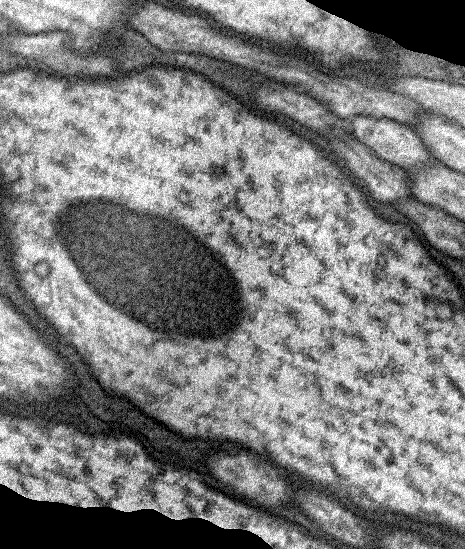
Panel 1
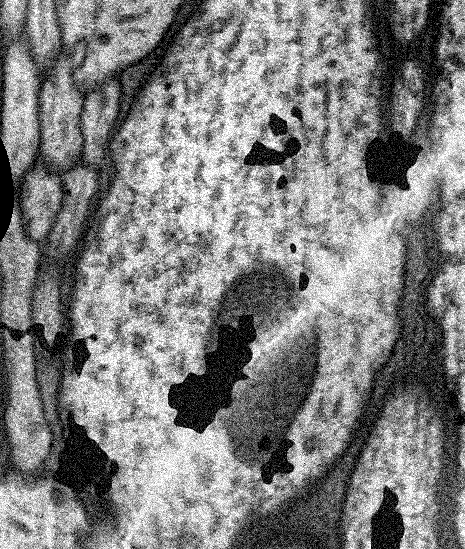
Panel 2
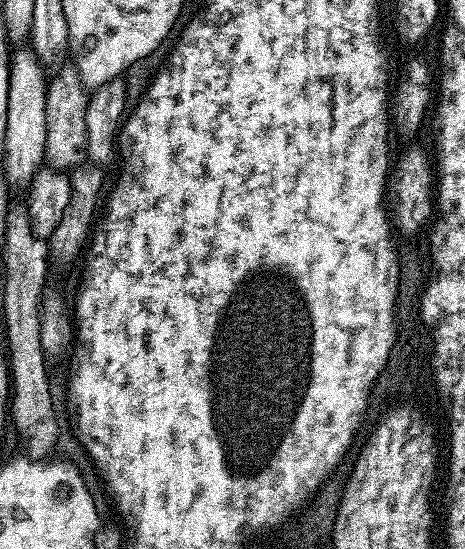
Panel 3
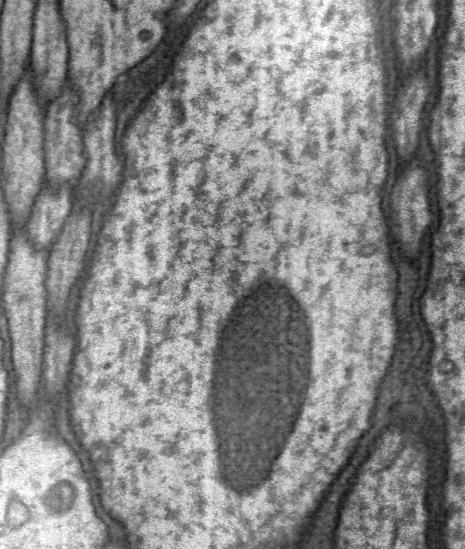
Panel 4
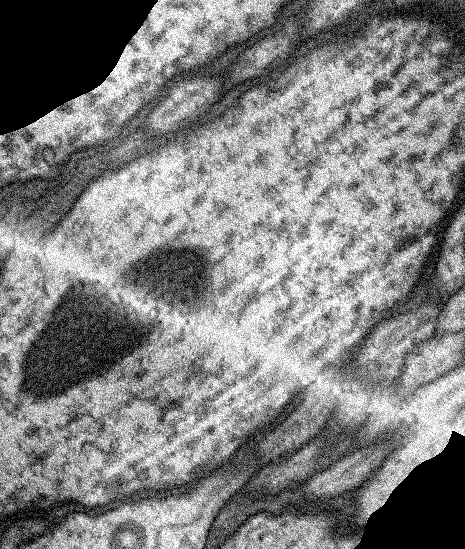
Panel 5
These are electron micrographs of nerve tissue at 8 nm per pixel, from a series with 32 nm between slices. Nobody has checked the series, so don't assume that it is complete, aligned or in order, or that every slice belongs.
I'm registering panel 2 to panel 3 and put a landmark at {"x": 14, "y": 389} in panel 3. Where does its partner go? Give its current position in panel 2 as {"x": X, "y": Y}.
{"x": 8, "y": 397}

